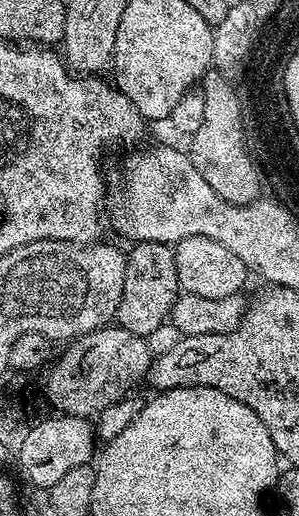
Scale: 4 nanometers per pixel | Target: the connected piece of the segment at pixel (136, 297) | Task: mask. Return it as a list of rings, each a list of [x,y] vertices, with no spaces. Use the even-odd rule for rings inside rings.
[[[139,241],[134,250],[126,253],[124,267],[124,291],[120,295],[120,307],[116,324],[132,335],[153,338],[153,333],[169,318],[174,301],[180,292],[176,275],[176,259],[173,248],[155,241]]]

